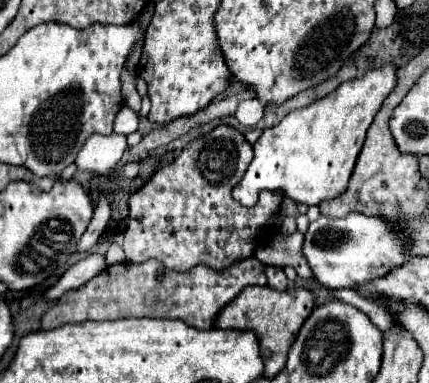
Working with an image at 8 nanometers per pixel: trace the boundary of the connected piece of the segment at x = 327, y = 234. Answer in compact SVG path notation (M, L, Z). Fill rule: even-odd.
M349 213L343 219L329 219L321 215L317 221L309 223L305 235L303 255L309 261L315 279L327 289L357 289L389 271L403 267L413 257L409 255L413 241L409 235L387 217Z

